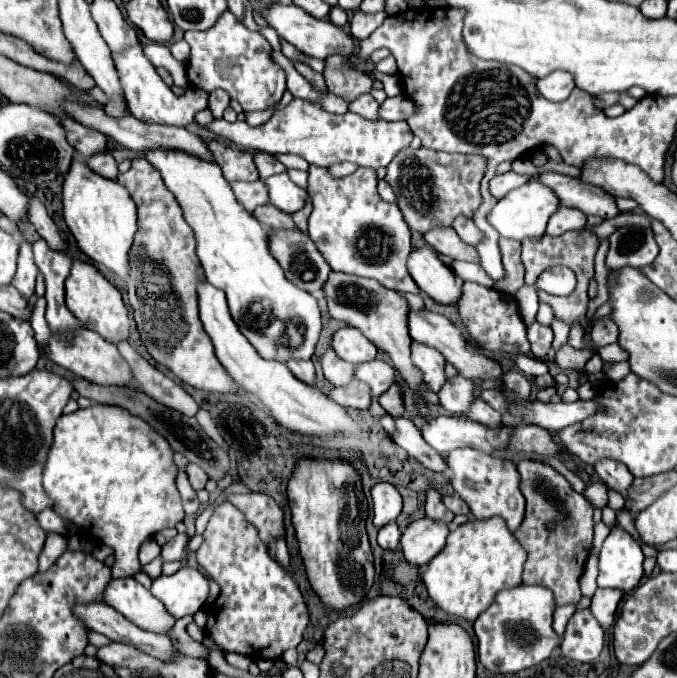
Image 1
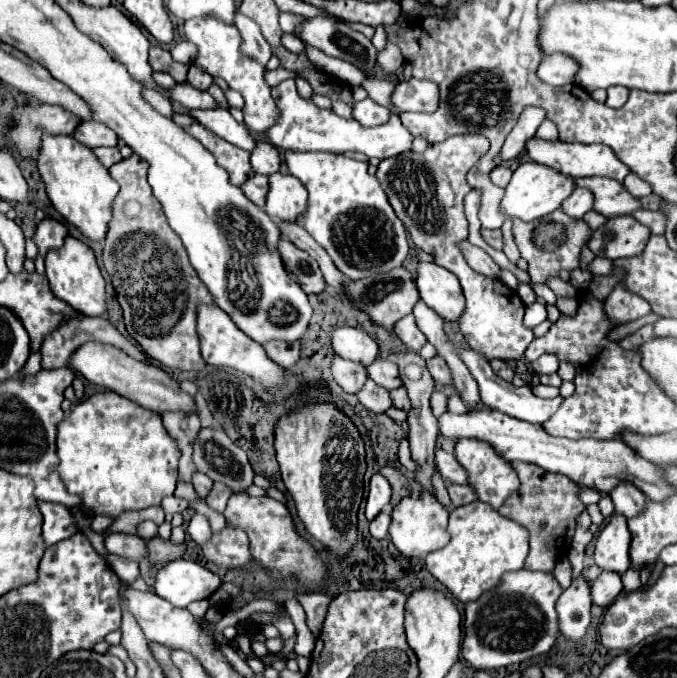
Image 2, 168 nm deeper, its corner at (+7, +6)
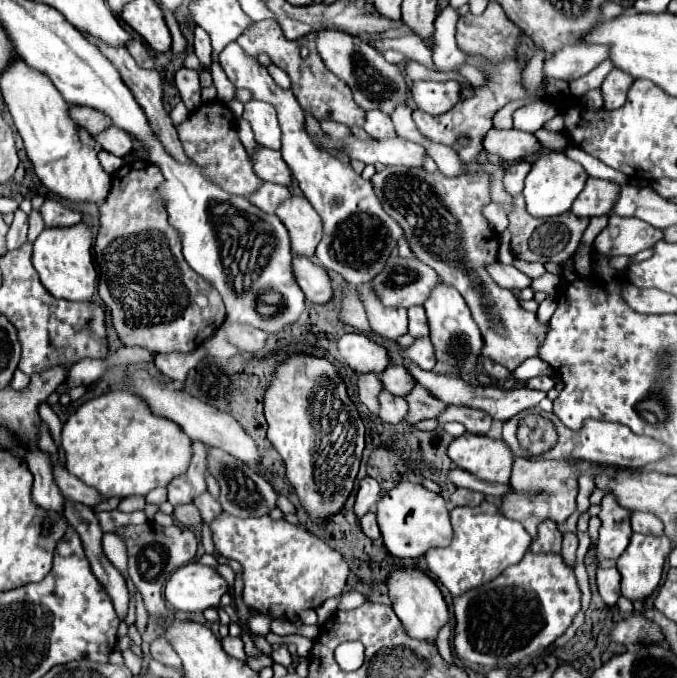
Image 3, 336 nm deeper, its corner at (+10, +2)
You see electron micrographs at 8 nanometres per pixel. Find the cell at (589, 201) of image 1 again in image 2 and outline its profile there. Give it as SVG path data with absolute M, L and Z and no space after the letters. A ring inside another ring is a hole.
M576 178L576 186L586 188L594 196L594 210L606 218L624 216L640 208L640 202L626 192L626 188L612 178Z

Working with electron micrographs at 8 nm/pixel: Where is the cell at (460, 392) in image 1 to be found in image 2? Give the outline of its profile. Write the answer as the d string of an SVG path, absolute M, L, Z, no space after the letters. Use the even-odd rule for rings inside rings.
M436 356L432 360L426 362L428 364L428 372L432 374L432 378L436 380L436 384L442 384L442 386L448 386L448 384L454 384L452 380L452 372L446 364L446 360L442 356Z

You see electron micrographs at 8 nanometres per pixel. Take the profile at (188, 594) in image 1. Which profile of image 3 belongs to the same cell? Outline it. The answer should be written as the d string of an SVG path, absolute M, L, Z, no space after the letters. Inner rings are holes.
M191 562L185 564L181 568L177 568L173 572L173 576L169 578L167 586L165 586L165 600L175 608L175 610L183 610L183 612L203 612L205 608L213 608L219 606L219 600L223 594L229 592L229 584L227 580L211 566L203 566L199 562Z

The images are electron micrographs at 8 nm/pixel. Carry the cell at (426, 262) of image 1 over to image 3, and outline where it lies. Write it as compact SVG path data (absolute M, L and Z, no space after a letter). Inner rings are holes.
M439 284L429 300L423 304L425 306L425 314L429 320L429 338L433 342L435 348L435 374L455 374L455 376L469 376L477 364L479 364L479 356L481 356L481 332L469 312L469 306L465 304L465 300L461 298L461 294L447 284Z

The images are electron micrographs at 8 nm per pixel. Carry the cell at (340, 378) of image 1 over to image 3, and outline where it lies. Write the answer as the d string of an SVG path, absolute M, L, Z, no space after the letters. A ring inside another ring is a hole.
M375 374L359 376L359 400L361 400L373 414L377 414L377 410L379 410L377 398L379 398L379 392L381 392L381 390L383 390L383 386L381 386L379 376L375 376Z

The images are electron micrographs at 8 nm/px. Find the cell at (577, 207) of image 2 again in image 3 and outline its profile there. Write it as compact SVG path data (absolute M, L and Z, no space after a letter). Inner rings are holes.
M589 178L581 194L571 206L571 212L577 216L603 216L613 210L613 202L617 202L617 190L621 190L615 182L605 182L601 178Z

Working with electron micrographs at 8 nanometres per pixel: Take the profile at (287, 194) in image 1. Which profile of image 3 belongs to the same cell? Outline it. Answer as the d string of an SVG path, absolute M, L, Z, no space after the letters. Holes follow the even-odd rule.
M291 196L277 208L277 216L289 230L293 254L313 258L315 248L321 242L323 226L321 216L313 210L309 200L303 196Z

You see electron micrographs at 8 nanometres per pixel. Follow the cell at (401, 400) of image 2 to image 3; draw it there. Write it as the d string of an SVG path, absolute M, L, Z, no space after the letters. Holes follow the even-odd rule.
M417 384L405 396L405 400L409 402L409 414L407 414L409 424L417 424L425 418L437 418L447 408L445 402L441 402L439 398L433 398L433 394L429 394L429 390L425 390L421 384Z

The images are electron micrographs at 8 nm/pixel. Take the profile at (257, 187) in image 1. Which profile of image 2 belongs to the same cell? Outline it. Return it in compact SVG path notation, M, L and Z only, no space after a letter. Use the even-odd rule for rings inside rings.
M252 176L248 178L248 182L244 182L240 186L240 190L244 192L244 196L254 202L256 206L264 206L264 200L266 200L266 192L268 192L268 178L266 176Z

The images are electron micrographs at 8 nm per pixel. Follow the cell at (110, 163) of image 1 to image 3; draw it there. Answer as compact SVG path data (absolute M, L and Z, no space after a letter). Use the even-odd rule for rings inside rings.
M101 152L99 154L99 160L101 160L101 166L103 166L103 170L107 170L107 174L115 174L123 164L125 164L125 160L123 158L119 158L119 156L113 156L113 154L109 154L109 152Z

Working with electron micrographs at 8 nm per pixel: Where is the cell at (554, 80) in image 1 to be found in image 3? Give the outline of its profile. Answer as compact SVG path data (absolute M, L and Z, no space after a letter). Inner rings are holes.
M581 42L575 46L563 46L557 54L547 58L543 72L545 76L573 82L607 58L609 50L605 50L605 46L585 46L585 42Z

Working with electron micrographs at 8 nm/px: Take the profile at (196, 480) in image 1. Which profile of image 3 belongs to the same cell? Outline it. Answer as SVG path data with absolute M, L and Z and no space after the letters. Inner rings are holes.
M209 492L201 494L193 504L199 508L201 518L203 518L207 524L209 524L209 522L213 522L213 518L215 518L217 514L221 514L221 512L223 512L223 508L221 508L219 500L217 500L217 498L213 498Z

